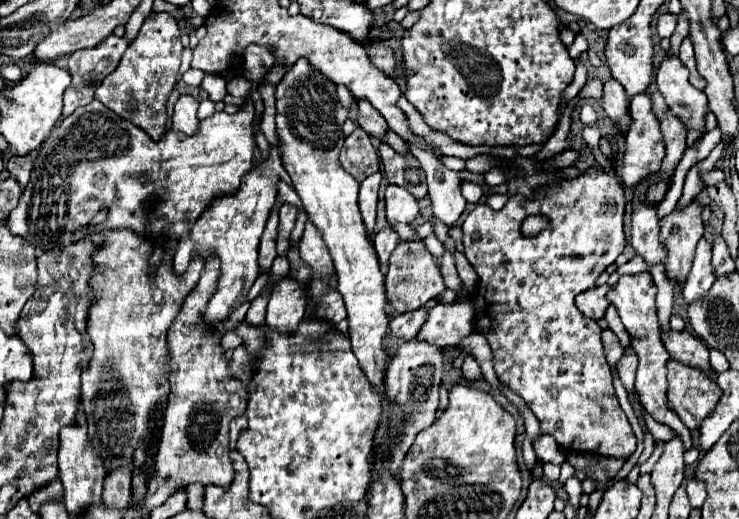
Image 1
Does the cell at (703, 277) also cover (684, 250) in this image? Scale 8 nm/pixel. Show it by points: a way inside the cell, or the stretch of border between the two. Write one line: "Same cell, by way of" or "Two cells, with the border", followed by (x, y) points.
Two cells, with the border (681, 291), (683, 288), (685, 288), (687, 278), (689, 278), (698, 243), (700, 242), (700, 239), (703, 238)

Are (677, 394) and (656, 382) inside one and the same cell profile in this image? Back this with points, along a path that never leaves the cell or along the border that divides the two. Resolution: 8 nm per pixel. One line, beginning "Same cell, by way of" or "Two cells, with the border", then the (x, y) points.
Two cells, with the border (671, 358), (667, 364), (667, 380), (669, 383), (668, 403), (670, 409), (678, 414), (682, 423), (691, 432)

